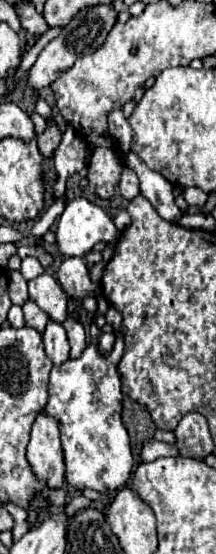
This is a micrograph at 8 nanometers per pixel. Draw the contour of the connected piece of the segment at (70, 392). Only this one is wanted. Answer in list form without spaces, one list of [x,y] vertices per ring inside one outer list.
[[[116,339],[108,357],[102,357],[96,345],[88,343],[78,359],[68,359],[60,367],[52,367],[48,383],[50,399],[44,413],[60,425],[66,481],[76,489],[106,493],[124,487],[130,479],[132,449],[128,431],[122,425],[122,381],[118,373],[122,355],[124,339]]]

